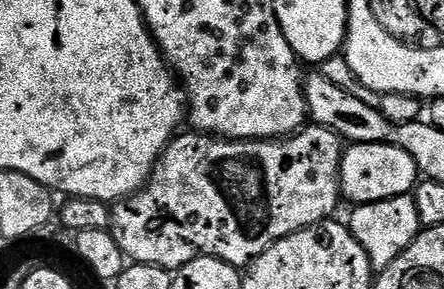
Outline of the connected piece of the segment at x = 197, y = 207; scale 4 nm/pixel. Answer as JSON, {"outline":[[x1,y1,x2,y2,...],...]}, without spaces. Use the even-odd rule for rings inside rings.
{"outline":[[314,124,304,125,303,129,295,131,294,134,282,140,236,140,234,138,220,138,214,134,205,134,202,132,190,132,191,134,176,133,171,139,169,145,163,149,157,163,157,173,153,180,148,181,143,189,138,190,129,198,122,199,111,206,111,234,117,240,121,248,124,259,135,260,139,254,139,249,147,250,150,246,159,246,164,242,171,246,172,254,167,254,163,259,158,259,158,266,162,270,174,272,181,269,185,264,189,264,198,255,200,258,220,258,230,266,236,268,246,268,251,265,255,259,265,253,273,243,289,236,298,230,304,230,310,226,315,226,318,222,330,219,331,214,341,203,341,191,339,189,339,160,343,157,345,149,344,143,338,134,327,130,323,126],[195,242,195,251,187,250]]}

